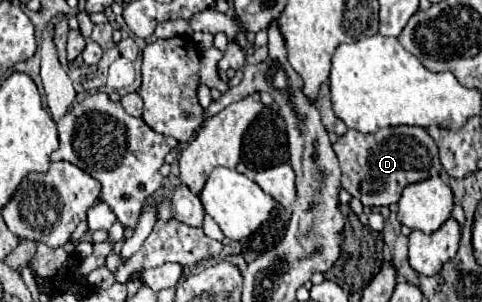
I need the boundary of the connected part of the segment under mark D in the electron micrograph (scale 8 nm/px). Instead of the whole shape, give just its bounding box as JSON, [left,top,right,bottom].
[333,127,443,207]

